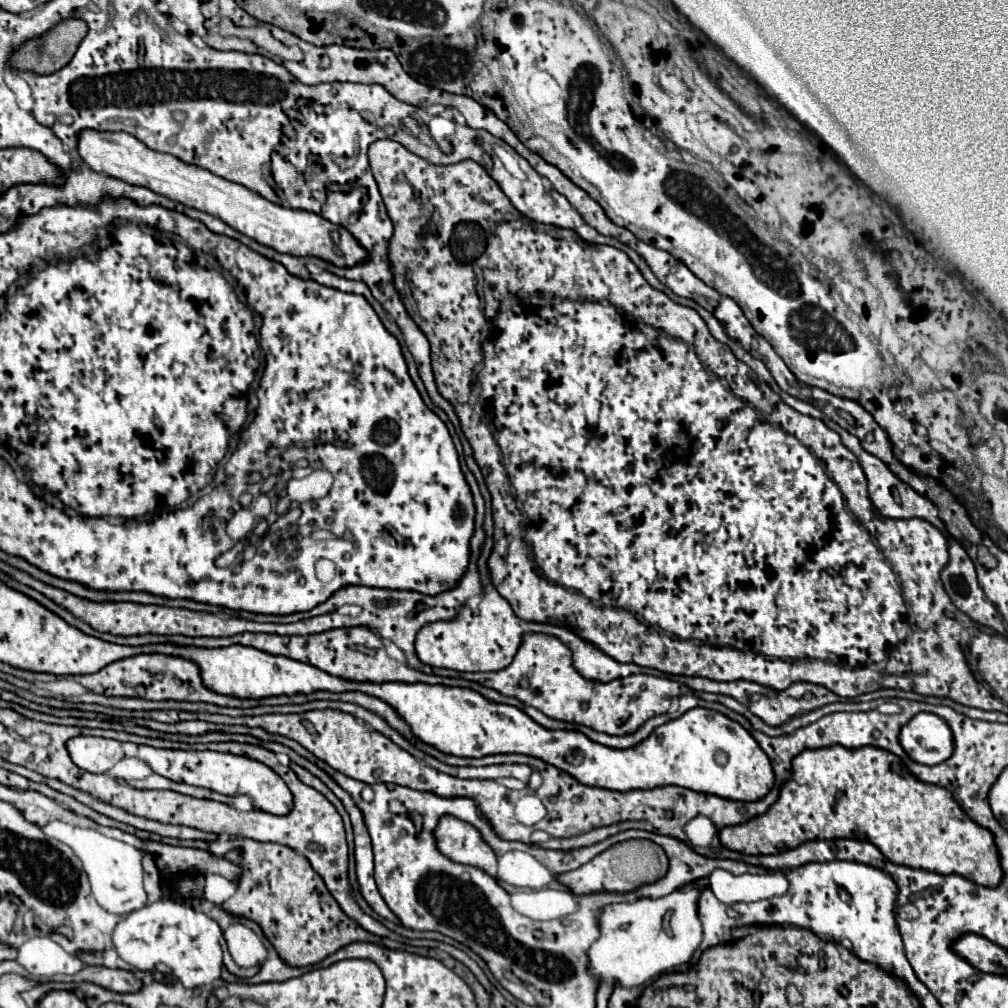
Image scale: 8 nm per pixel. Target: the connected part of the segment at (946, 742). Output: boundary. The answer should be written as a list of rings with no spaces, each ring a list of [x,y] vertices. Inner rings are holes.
[[[930,712],[916,714],[902,730],[900,744],[914,762],[940,764],[954,752],[954,738],[948,724]]]

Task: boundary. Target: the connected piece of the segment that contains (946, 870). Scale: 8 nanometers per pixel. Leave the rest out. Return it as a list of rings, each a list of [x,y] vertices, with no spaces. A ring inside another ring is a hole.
[[[844,746],[804,750],[792,760],[792,778],[780,788],[778,802],[772,804],[766,814],[756,816],[746,824],[722,828],[718,836],[722,846],[742,854],[778,854],[792,850],[806,840],[868,840],[894,864],[936,874],[958,874],[990,888],[996,888],[1004,878],[994,834],[968,818],[950,790],[916,780],[896,754],[872,746],[856,750]]]

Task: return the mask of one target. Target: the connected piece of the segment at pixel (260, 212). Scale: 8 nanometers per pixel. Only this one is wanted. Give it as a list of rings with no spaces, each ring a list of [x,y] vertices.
[[[84,130],[80,134],[78,150],[82,160],[92,170],[112,178],[120,178],[128,184],[150,188],[152,192],[162,194],[170,200],[176,200],[184,206],[218,216],[234,230],[282,254],[316,256],[340,268],[352,268],[352,264],[360,264],[360,260],[368,256],[368,252],[364,252],[364,248],[356,244],[356,238],[346,228],[340,228],[338,224],[328,224],[328,220],[324,220],[322,216],[316,216],[304,210],[288,210],[284,206],[272,204],[262,196],[258,196],[256,192],[250,192],[240,184],[214,176],[204,168],[184,164],[170,154],[154,152],[128,132]]]

